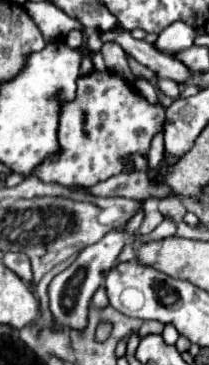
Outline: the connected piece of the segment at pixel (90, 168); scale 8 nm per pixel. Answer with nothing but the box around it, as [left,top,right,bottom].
[35,71,165,187]

